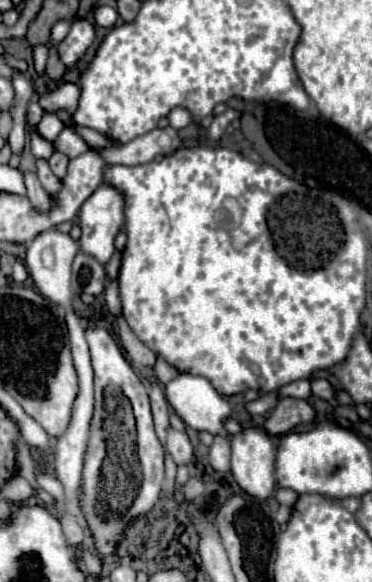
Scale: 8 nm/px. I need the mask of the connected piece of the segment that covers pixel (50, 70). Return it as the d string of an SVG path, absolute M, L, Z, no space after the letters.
M51 45L49 47L49 65L47 65L47 77L51 79L51 83L59 83L61 79L63 79L63 75L65 75L65 67L59 63L59 57L57 57L57 53L55 53L55 47Z

